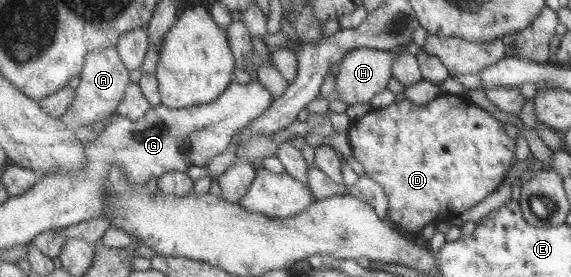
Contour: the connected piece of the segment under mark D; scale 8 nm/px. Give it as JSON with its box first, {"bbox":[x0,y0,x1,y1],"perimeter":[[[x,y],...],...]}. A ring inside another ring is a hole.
{"bbox":[347,94,515,233],"perimeter":[[[443,94],[442,97],[437,97],[424,105],[413,104],[405,98],[404,101],[394,102],[389,107],[373,109],[363,115],[363,117],[350,118],[350,126],[347,133],[351,147],[354,149],[355,159],[365,168],[365,176],[379,183],[387,194],[387,218],[389,221],[395,222],[395,225],[399,226],[400,229],[409,232],[420,233],[425,225],[450,222],[451,219],[459,216],[466,209],[473,207],[475,203],[479,203],[481,199],[485,199],[489,193],[497,191],[497,187],[503,183],[505,173],[507,173],[507,169],[509,169],[509,165],[513,163],[513,157],[515,157],[515,153],[513,153],[515,141],[505,133],[503,123],[497,121],[491,113],[487,113],[481,107],[473,105],[473,102],[469,99],[457,95]]]}

